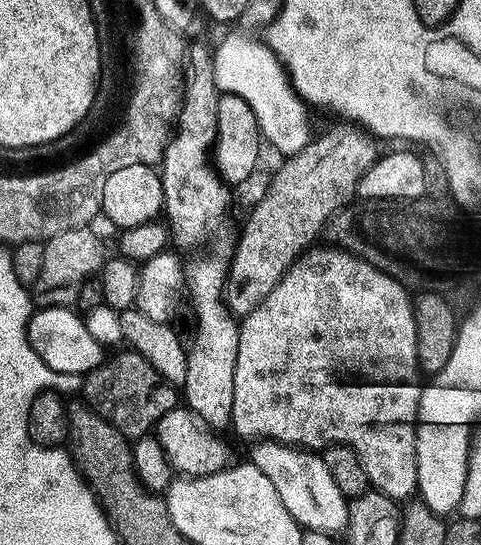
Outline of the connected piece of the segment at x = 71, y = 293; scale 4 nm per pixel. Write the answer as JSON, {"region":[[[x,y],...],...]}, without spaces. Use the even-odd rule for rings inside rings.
{"region":[[[82,227],[69,233],[46,240],[45,259],[41,275],[33,288],[33,303],[36,308],[65,307],[74,308],[81,297],[81,289],[92,282],[102,272],[105,262],[103,243],[94,235],[94,230]]]}

